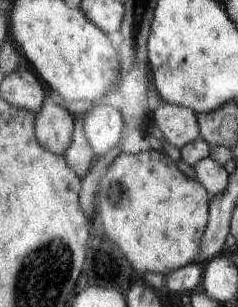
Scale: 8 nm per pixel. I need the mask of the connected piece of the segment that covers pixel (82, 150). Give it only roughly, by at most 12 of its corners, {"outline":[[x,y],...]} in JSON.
{"outline":[[86,113],[76,116],[72,147],[65,157],[83,179],[92,173],[98,153],[85,130]]}

